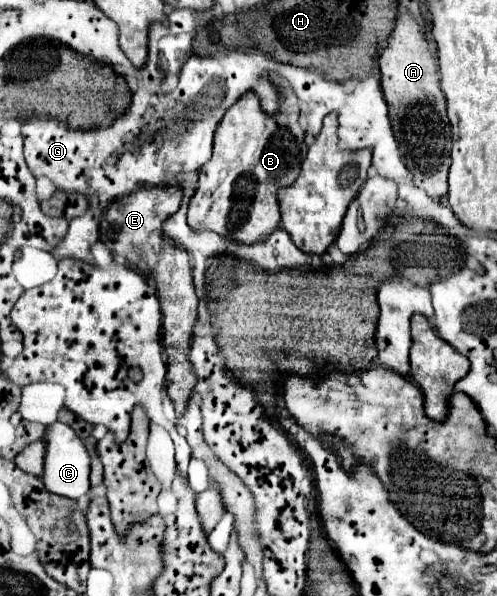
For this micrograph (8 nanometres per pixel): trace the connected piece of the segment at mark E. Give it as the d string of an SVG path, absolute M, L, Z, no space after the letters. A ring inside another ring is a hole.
M139 187L137 191L115 199L103 213L101 221L101 241L109 245L115 257L121 261L135 265L149 281L155 283L161 315L163 315L163 343L167 353L167 393L175 403L177 413L185 411L187 399L197 383L193 365L187 359L187 351L191 345L193 323L197 319L197 295L193 285L193 269L189 263L189 253L165 237L163 223L179 209L183 201L181 189L171 187Z

